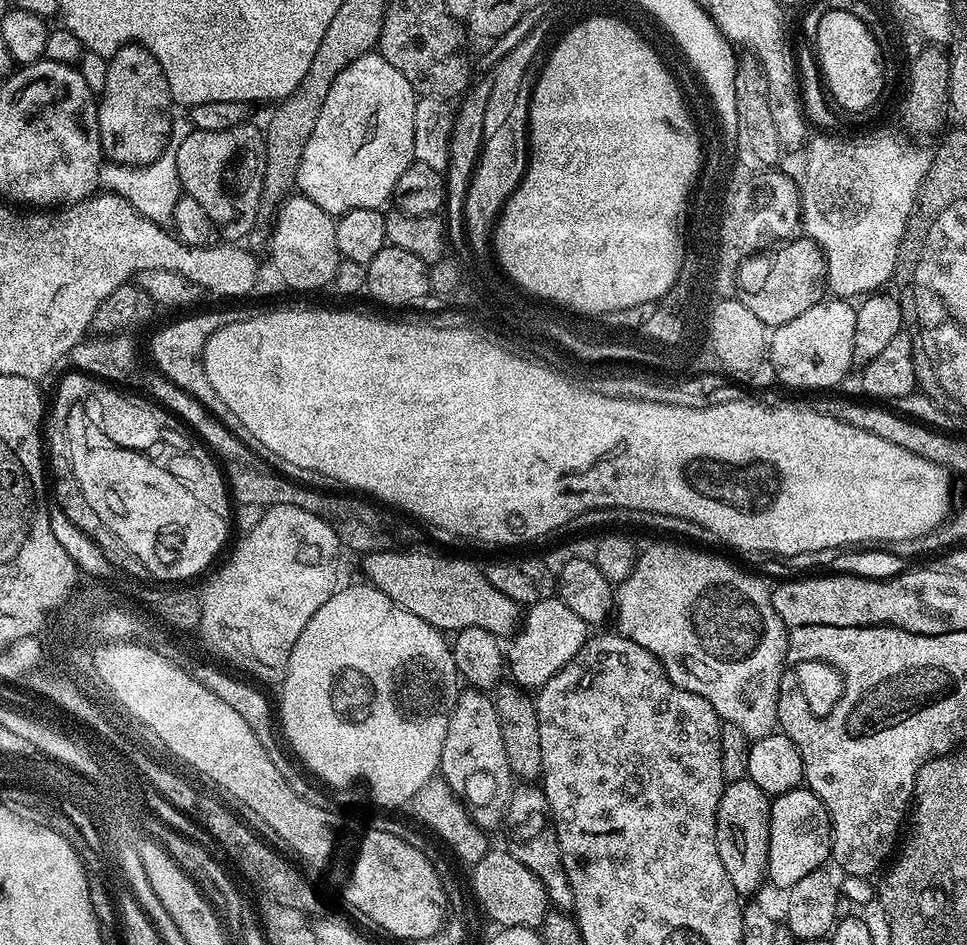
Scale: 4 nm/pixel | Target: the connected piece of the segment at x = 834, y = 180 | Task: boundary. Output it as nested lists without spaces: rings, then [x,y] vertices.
[[[936,124],[930,128],[926,134],[914,134],[912,130],[904,132],[904,135],[893,135],[885,127],[872,131],[869,140],[838,140],[834,136],[816,136],[813,135],[807,143],[808,156],[806,158],[806,168],[804,170],[804,180],[801,179],[800,201],[801,201],[801,221],[805,235],[815,241],[820,248],[828,249],[836,256],[836,286],[826,286],[827,291],[836,298],[863,298],[869,294],[875,293],[884,283],[893,279],[896,271],[896,260],[898,250],[900,249],[901,240],[905,234],[905,228],[908,225],[909,216],[912,213],[916,200],[917,190],[924,181],[926,174],[930,172],[932,158],[938,154],[941,147],[946,143],[946,137],[949,132],[938,132]]]

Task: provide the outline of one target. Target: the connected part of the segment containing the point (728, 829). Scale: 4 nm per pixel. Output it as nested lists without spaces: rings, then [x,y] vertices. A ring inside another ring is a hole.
[[[747,778],[725,783],[724,793],[718,802],[716,815],[716,853],[734,882],[734,890],[741,898],[752,898],[768,874],[768,851],[770,850],[770,814],[772,800],[754,782]]]

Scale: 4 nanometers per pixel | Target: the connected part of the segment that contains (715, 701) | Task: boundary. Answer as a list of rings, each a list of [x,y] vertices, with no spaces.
[[[676,542],[680,544],[652,544],[648,549],[641,551],[637,557],[637,564],[635,570],[632,572],[630,578],[624,580],[618,585],[618,591],[615,593],[615,605],[614,605],[614,618],[620,622],[620,628],[618,628],[619,635],[624,636],[628,640],[638,642],[638,646],[642,646],[646,650],[650,650],[650,654],[654,654],[660,659],[660,665],[666,670],[666,674],[670,678],[670,682],[674,682],[682,690],[690,690],[694,694],[698,694],[702,698],[706,698],[706,702],[710,702],[710,706],[714,706],[714,710],[720,716],[723,723],[734,723],[739,729],[744,730],[745,734],[752,740],[760,740],[764,736],[770,735],[771,732],[777,731],[778,725],[776,719],[778,718],[778,694],[780,693],[780,680],[786,675],[786,661],[788,660],[788,632],[784,628],[782,618],[778,618],[778,610],[774,610],[774,602],[772,601],[772,588],[770,584],[767,584],[760,576],[751,576],[748,572],[743,572],[740,568],[735,568],[728,560],[723,560],[720,556],[711,556],[708,552],[699,552],[696,548],[687,548],[687,543]]]

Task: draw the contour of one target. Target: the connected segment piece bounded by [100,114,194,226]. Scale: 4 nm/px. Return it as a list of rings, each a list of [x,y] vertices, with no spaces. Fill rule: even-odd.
[[[173,115],[172,134],[168,138],[168,145],[164,148],[164,153],[157,160],[143,166],[123,166],[109,163],[107,166],[101,167],[100,184],[108,187],[105,189],[109,193],[131,202],[146,218],[150,218],[161,226],[167,225],[171,221],[174,206],[180,201],[182,195],[178,178],[176,148],[192,131],[194,131],[192,121],[187,115]]]

